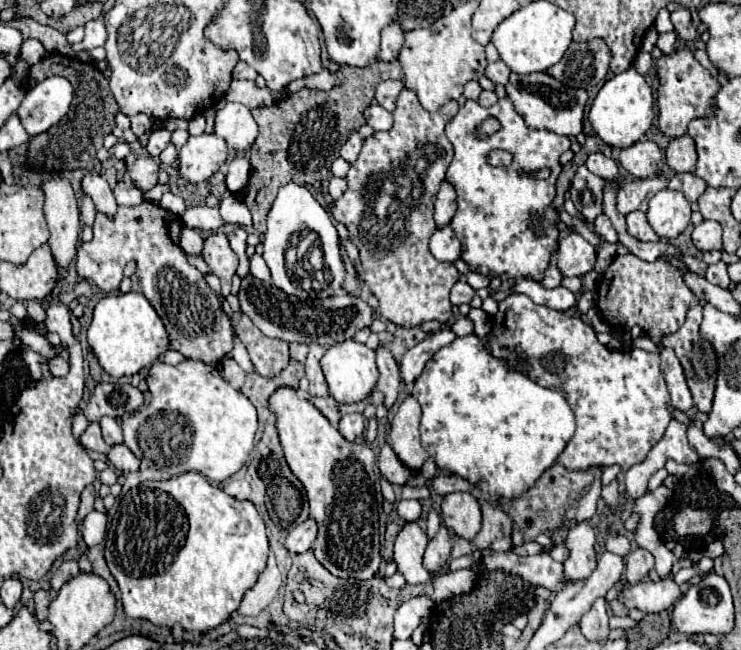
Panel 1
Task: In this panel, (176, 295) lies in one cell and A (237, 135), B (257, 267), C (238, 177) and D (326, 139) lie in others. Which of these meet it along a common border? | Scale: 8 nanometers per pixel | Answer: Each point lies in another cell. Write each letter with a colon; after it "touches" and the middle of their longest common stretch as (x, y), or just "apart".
A: apart
B: apart
C: apart
D: apart

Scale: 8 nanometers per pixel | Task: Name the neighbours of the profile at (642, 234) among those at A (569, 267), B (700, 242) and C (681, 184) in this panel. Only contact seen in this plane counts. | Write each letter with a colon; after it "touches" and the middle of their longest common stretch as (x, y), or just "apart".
A: apart
B: apart
C: apart

